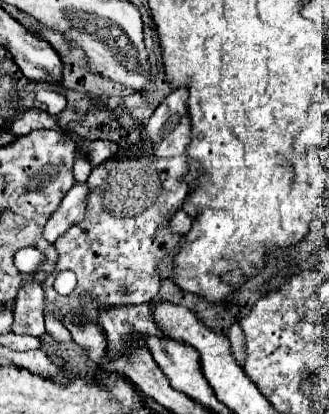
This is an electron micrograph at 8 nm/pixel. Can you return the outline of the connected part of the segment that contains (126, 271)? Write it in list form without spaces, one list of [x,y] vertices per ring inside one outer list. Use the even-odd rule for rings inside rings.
[[[174,89],[152,113],[142,131],[142,139],[132,151],[134,155],[122,155],[114,163],[92,169],[92,177],[88,179],[92,193],[88,197],[84,219],[54,243],[60,257],[54,273],[44,281],[44,315],[54,315],[58,321],[72,319],[74,325],[100,325],[98,317],[104,309],[140,305],[158,293],[158,267],[182,239],[178,233],[170,231],[170,219],[184,205],[190,191],[188,185],[180,181],[186,171],[186,147],[192,133],[186,101],[188,89]],[[66,269],[76,273],[78,285],[70,295],[60,295],[54,289],[54,279]],[[122,283],[130,287],[130,295],[118,293]],[[84,291],[90,291],[96,299],[90,307],[78,307],[78,295]]]

